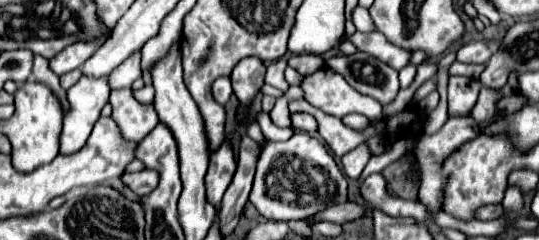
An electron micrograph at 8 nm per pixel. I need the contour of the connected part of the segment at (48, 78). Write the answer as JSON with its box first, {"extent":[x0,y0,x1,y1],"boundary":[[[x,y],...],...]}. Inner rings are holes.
{"extent":[31,55,69,113],"boundary":[[[35,55],[31,77],[33,80],[45,84],[52,90],[59,98],[64,113],[68,110],[69,104],[66,100],[65,91],[61,88],[59,76],[57,77],[57,75],[49,68],[49,60],[42,56]]]}

